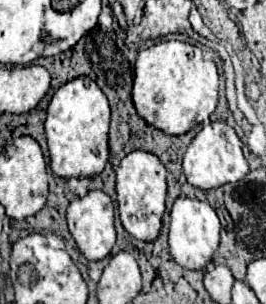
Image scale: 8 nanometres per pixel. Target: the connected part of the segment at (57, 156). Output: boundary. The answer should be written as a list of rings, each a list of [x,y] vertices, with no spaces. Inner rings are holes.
[[[77,77],[59,87],[53,99],[49,101],[45,119],[51,171],[63,179],[99,175],[109,159],[107,133],[109,133],[109,103],[93,79]]]

